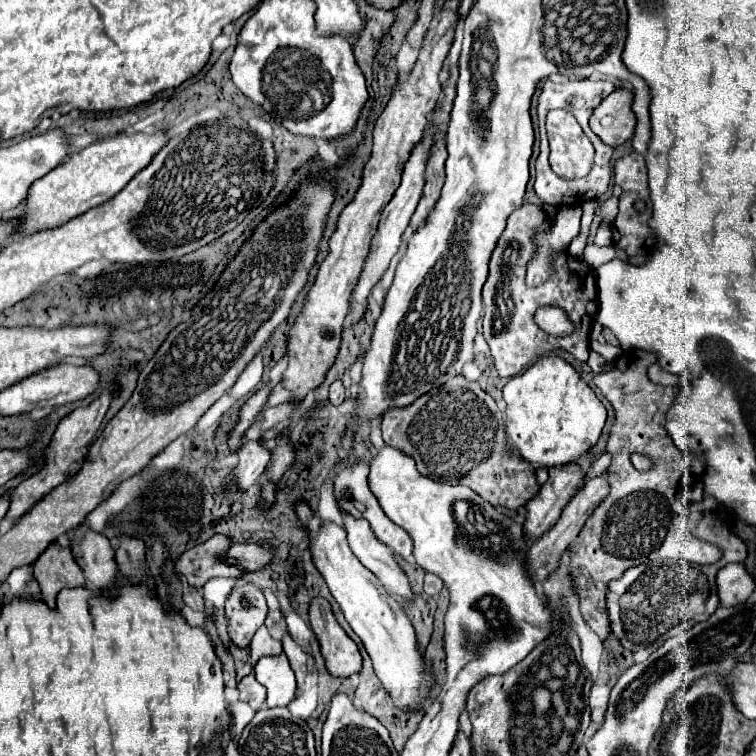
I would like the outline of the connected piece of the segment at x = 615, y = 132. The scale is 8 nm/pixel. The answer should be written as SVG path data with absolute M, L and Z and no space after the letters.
M619 88L601 100L589 120L591 130L611 148L621 146L633 136L635 114L631 112L631 100L633 92Z

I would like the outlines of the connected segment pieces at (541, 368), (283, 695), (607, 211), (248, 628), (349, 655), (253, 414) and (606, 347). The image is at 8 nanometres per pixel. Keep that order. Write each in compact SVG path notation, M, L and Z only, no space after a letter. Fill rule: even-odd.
M559 356L537 360L521 376L517 374L503 388L505 434L511 452L541 466L567 466L587 454L599 440L607 410L581 376Z
M281 654L275 658L259 658L259 662L253 668L255 678L259 684L267 688L267 706L289 706L295 700L297 682L295 674L289 666L289 660Z
M611 196L607 200L601 200L595 208L595 214L601 218L599 224L611 224L618 212L618 198Z
M245 586L243 590L235 588L225 604L225 616L229 622L231 640L239 648L245 648L251 642L257 628L263 626L267 614L267 602L259 588L255 588L255 586L253 588ZM241 596L247 598L247 606L241 604Z
M315 598L311 602L309 624L321 644L321 654L325 658L325 664L331 676L349 678L361 672L363 660L359 654L359 648L337 624L331 612L331 606L325 598Z
M263 386L257 394L253 394L253 396L245 402L245 406L241 408L239 424L235 426L233 434L241 434L241 432L245 432L245 430L257 420L257 416L259 416L259 412L261 412L263 404L267 402L267 396L269 396L269 386Z
M597 340L590 341L590 348L602 354L606 361L616 360L622 353L620 347L610 344L601 344Z

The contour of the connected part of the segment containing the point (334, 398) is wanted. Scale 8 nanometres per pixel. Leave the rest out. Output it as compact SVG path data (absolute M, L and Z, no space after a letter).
M335 380L335 382L331 384L331 390L329 390L329 400L331 400L331 404L333 404L333 406L343 404L343 400L345 400L345 388L343 388L341 380Z

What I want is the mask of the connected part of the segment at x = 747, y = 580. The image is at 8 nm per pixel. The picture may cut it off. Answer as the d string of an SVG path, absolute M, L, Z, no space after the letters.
M727 564L717 572L719 606L743 604L755 590L753 578L747 574L743 564Z

